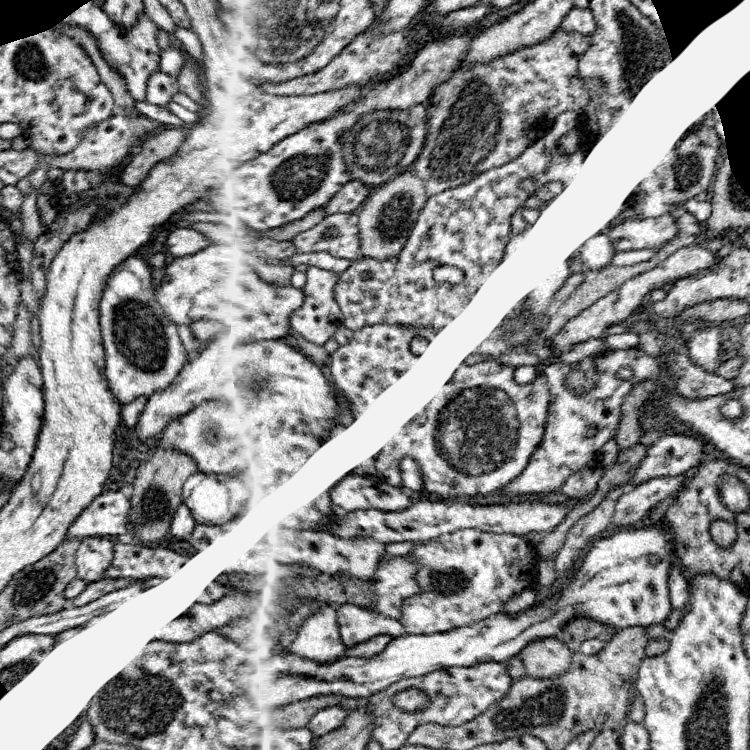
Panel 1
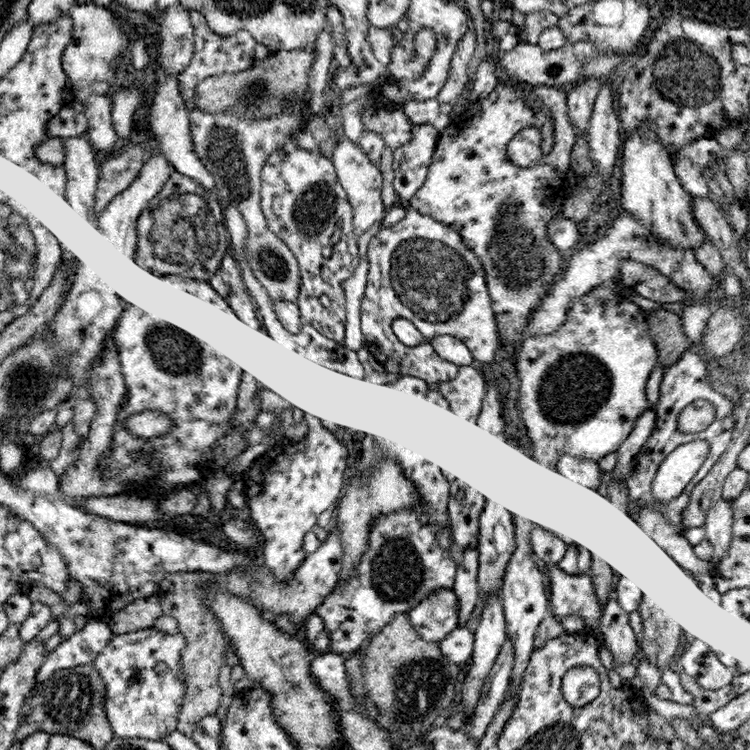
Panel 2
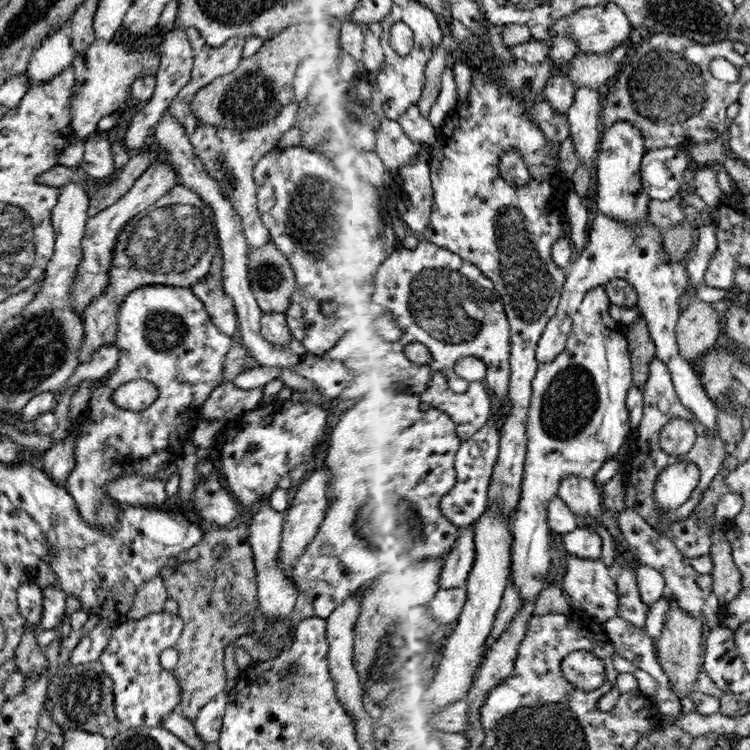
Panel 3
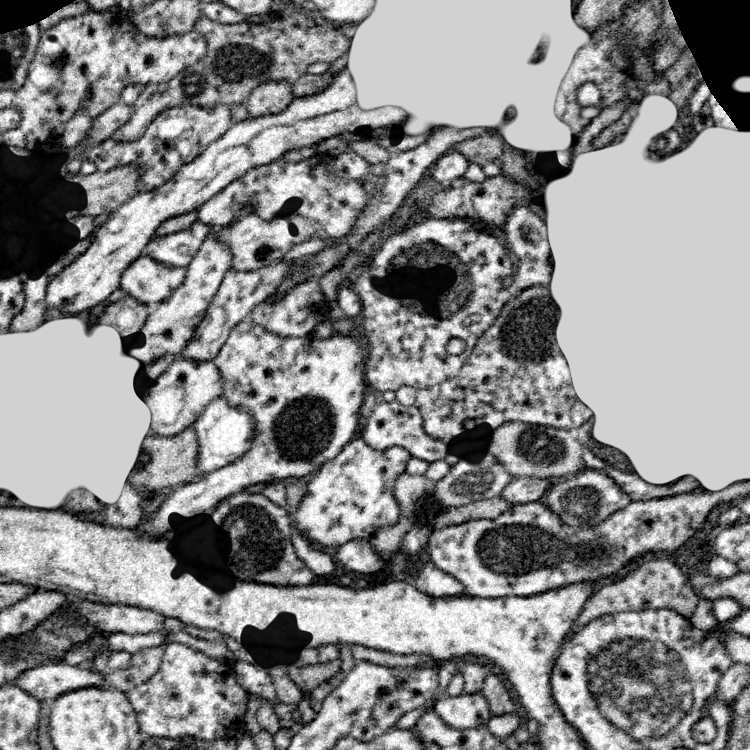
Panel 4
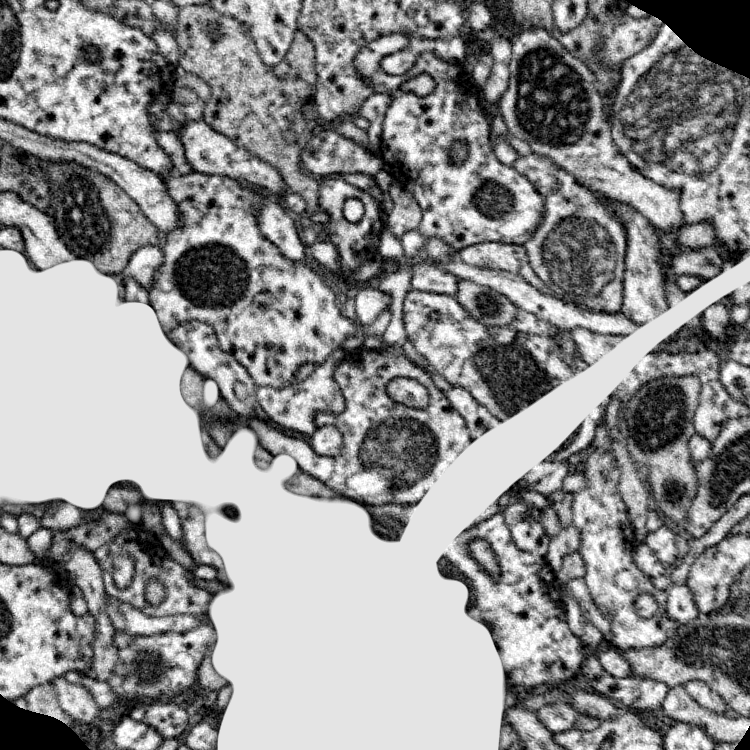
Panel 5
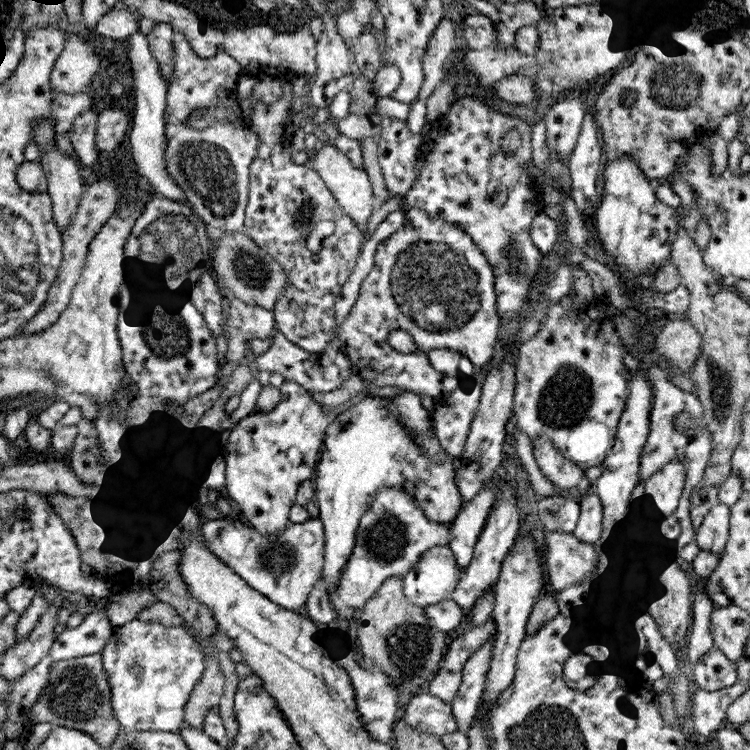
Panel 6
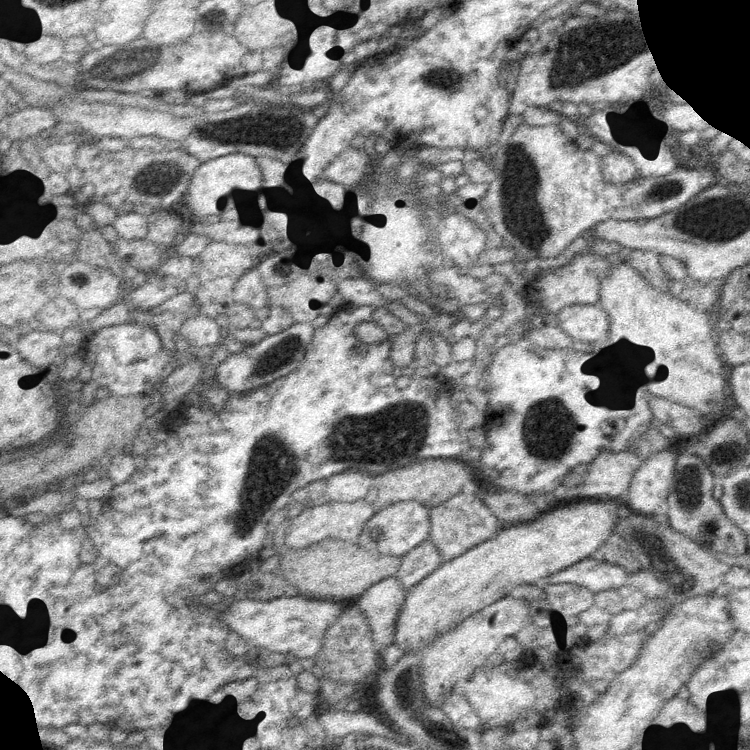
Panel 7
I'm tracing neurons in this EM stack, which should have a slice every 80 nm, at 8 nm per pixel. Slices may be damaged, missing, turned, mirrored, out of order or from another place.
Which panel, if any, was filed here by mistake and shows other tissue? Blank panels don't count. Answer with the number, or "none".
7

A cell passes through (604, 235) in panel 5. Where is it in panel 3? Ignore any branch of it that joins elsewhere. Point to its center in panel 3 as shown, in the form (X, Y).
(166, 244)

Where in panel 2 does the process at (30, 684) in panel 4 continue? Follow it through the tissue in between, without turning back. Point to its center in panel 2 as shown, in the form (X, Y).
(186, 749)

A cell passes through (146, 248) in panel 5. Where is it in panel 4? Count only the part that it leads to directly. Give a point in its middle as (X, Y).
(176, 400)

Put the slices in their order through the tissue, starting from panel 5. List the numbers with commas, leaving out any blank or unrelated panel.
5, 3, 2, 6, 1, 4

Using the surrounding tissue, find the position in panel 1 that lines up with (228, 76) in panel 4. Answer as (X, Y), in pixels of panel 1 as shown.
(529, 701)

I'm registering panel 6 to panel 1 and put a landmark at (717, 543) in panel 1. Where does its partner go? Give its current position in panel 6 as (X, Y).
(651, 138)

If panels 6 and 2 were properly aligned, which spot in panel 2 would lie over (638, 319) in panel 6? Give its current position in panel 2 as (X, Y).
(672, 315)

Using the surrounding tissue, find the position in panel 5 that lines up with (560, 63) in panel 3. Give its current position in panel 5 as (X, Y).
(536, 733)

